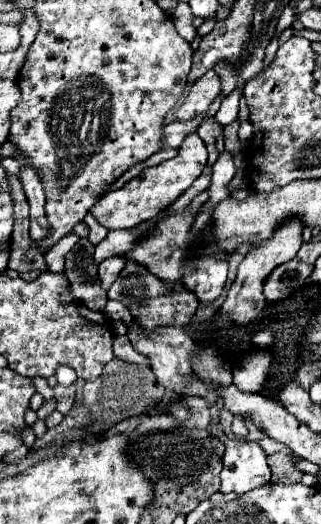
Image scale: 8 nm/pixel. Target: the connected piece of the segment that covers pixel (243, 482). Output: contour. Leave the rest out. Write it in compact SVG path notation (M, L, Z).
M227 441L223 455L219 493L247 493L261 485L267 485L271 471L267 455L257 443L249 441Z

